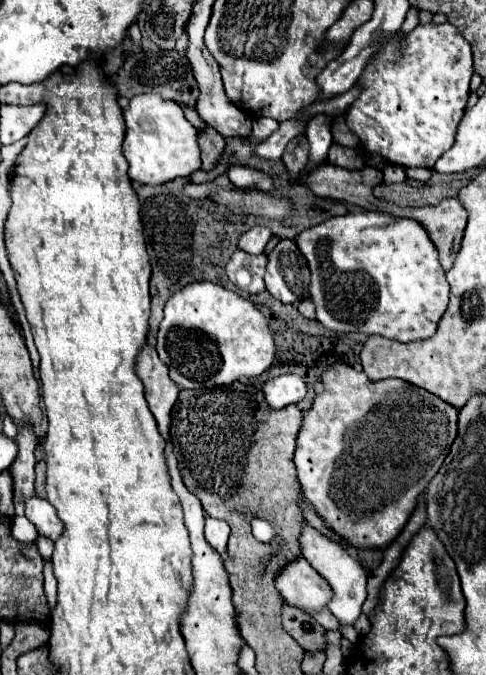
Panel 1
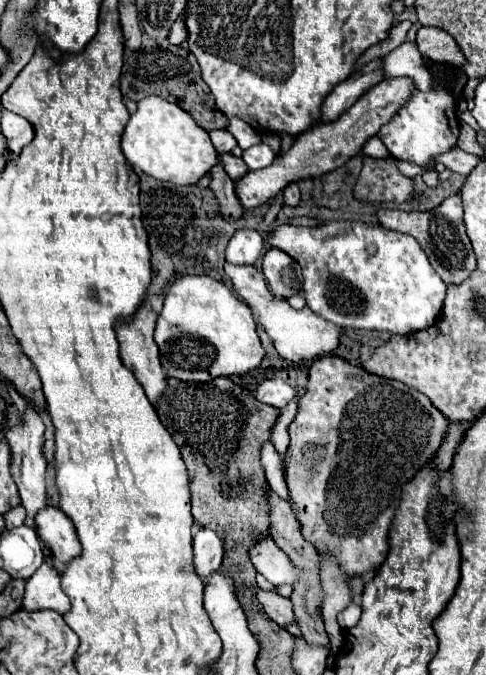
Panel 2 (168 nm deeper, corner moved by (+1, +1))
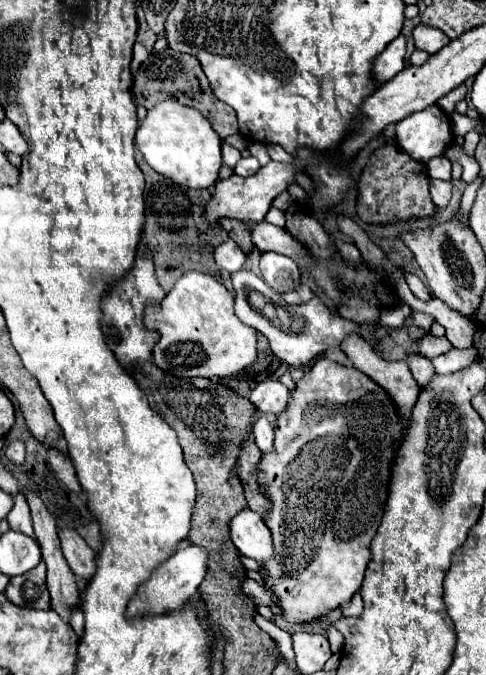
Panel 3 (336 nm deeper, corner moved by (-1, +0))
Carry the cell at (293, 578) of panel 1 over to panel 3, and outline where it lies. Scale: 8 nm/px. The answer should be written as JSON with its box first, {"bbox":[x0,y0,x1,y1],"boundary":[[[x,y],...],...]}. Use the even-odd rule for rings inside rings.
{"bbox":[230,507,274,563],"boundary":[[[248,507],[230,519],[230,539],[242,555],[252,557],[258,563],[264,563],[274,553],[268,527],[260,515]]]}

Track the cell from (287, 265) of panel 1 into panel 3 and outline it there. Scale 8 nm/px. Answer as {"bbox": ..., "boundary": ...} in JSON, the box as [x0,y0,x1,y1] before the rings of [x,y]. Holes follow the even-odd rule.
{"bbox":[260,253,300,293],"boundary":[[[262,253],[260,271],[264,281],[278,293],[294,291],[300,285],[300,269],[290,257],[278,253]]]}

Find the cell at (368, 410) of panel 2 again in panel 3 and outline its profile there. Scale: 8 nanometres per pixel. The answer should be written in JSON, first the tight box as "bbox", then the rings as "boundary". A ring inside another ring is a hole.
{"bbox":[258,359,408,623],"boundary":[[[318,359],[310,367],[310,371],[306,371],[304,377],[296,383],[296,389],[290,393],[288,407],[276,417],[274,451],[262,453],[262,459],[258,463],[258,483],[270,499],[270,511],[264,515],[264,523],[272,533],[272,545],[274,545],[272,559],[268,559],[268,563],[266,561],[262,563],[262,571],[264,571],[262,577],[264,577],[264,587],[272,593],[272,597],[276,597],[278,609],[282,611],[284,619],[288,619],[288,623],[312,623],[312,621],[328,615],[332,609],[340,607],[342,603],[348,603],[352,599],[352,595],[360,591],[364,571],[370,563],[370,549],[368,547],[370,547],[372,537],[376,535],[376,529],[380,525],[382,513],[386,507],[390,463],[394,459],[394,453],[400,445],[400,439],[402,439],[402,433],[406,427],[408,427],[408,421],[402,421],[398,417],[398,411],[396,411],[394,403],[390,401],[388,393],[380,385],[376,385],[370,377],[366,377],[362,371],[358,371],[354,367],[344,367],[344,365],[338,365],[336,361]]]}

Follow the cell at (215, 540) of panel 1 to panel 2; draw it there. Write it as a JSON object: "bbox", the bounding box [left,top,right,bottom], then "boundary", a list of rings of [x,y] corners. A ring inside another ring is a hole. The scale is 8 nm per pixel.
{"bbox":[194,528,224,578],"boundary":[[[200,528],[194,536],[194,566],[198,568],[198,576],[206,578],[212,570],[218,570],[222,564],[222,556],[224,556],[224,550],[222,550],[222,540],[218,538],[218,534],[210,528]]]}

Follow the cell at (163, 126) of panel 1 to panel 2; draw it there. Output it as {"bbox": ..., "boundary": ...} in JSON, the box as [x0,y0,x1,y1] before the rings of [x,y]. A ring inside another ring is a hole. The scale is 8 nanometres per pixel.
{"bbox":[120,96,218,184],"boundary":[[[146,96],[138,102],[136,114],[130,116],[130,122],[124,128],[120,146],[128,164],[136,172],[172,184],[196,184],[204,174],[208,174],[210,166],[214,166],[214,158],[218,158],[208,132],[180,106],[174,106],[160,96]]]}

